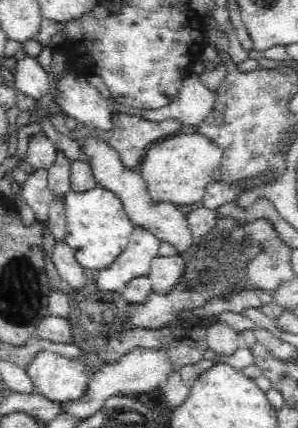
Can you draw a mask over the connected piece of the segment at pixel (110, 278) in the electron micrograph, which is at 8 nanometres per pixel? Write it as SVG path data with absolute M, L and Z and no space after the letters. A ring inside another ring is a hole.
M134 225L122 254L110 266L94 272L95 286L100 291L121 293L132 279L147 276L159 246L158 237L147 228Z

